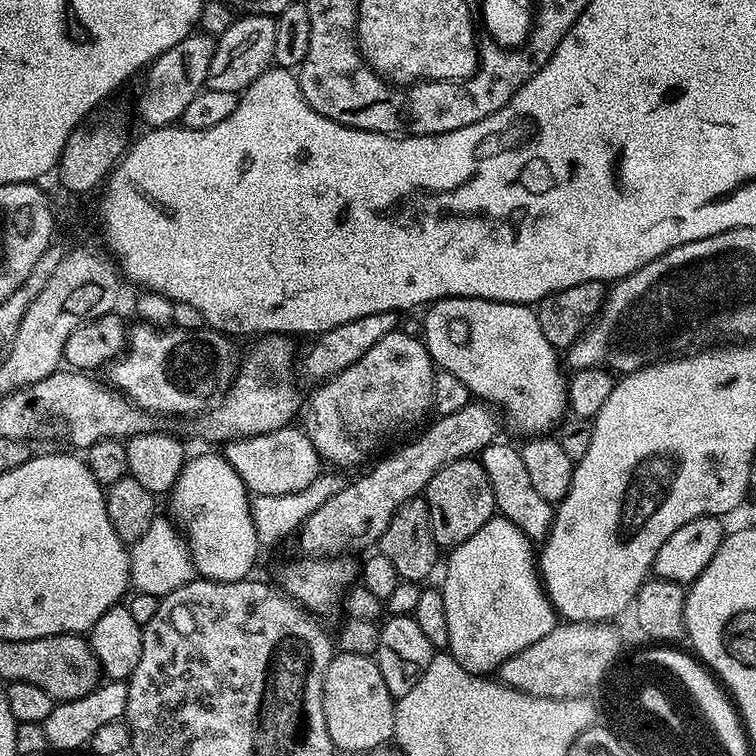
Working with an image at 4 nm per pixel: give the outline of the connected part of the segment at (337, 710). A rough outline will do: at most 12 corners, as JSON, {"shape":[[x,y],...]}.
{"shape":[[342,651],[324,675],[333,749],[396,735],[396,700],[370,656]]}

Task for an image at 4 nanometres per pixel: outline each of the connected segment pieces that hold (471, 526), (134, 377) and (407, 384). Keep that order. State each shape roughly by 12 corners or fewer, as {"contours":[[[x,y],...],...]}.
{"contours":[[[476,458],[450,462],[422,495],[437,549],[497,515]],[[137,323],[107,383],[145,412],[203,413],[238,371],[233,337]],[[386,334],[306,400],[321,461],[360,464],[433,411],[428,347]]]}

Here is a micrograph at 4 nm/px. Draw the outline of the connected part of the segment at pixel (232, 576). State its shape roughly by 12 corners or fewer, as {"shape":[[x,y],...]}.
{"shape":[[222,454],[185,459],[170,498],[203,579],[253,575],[250,493]]}

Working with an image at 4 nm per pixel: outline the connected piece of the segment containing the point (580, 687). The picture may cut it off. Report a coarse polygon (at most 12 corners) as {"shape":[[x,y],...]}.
{"shape":[[612,622],[557,623],[500,665],[508,687],[584,698],[620,652]]}

